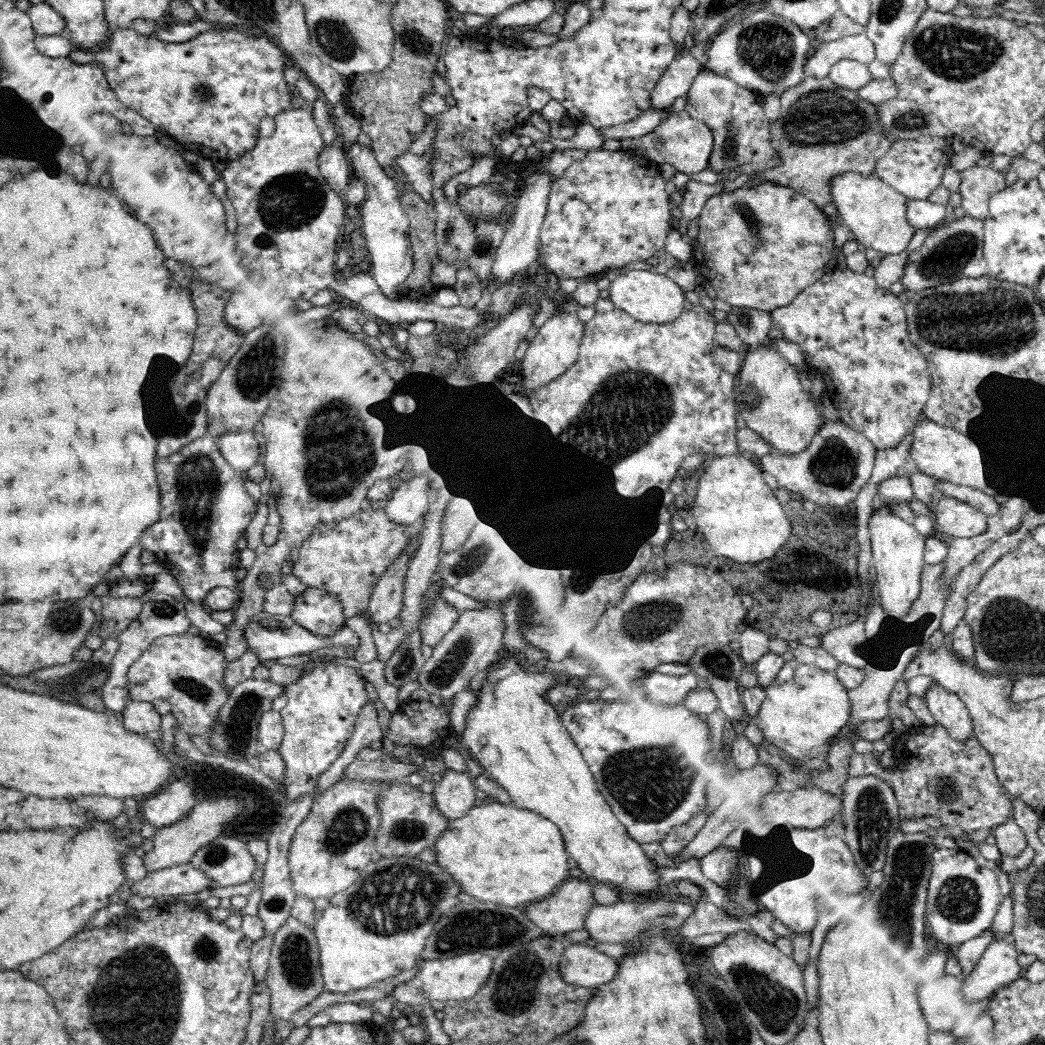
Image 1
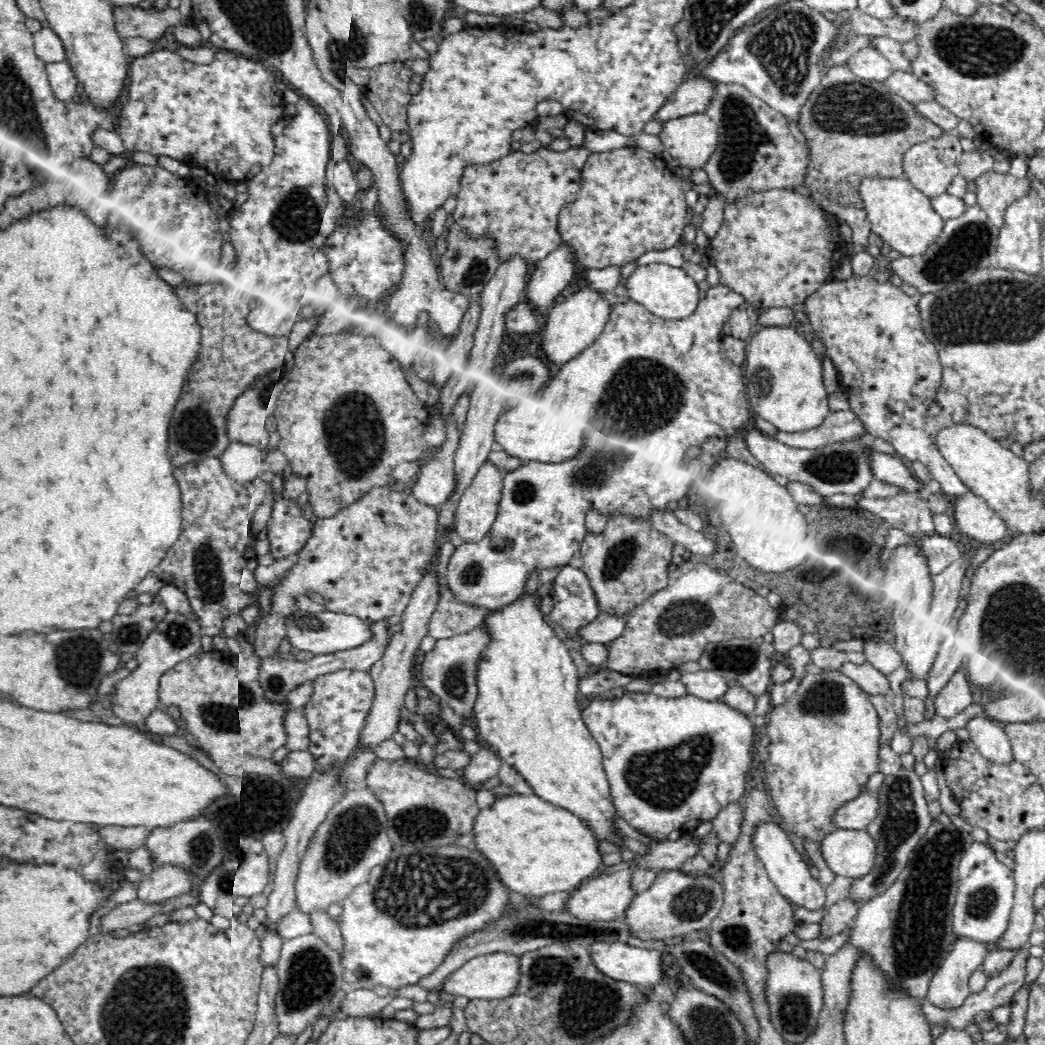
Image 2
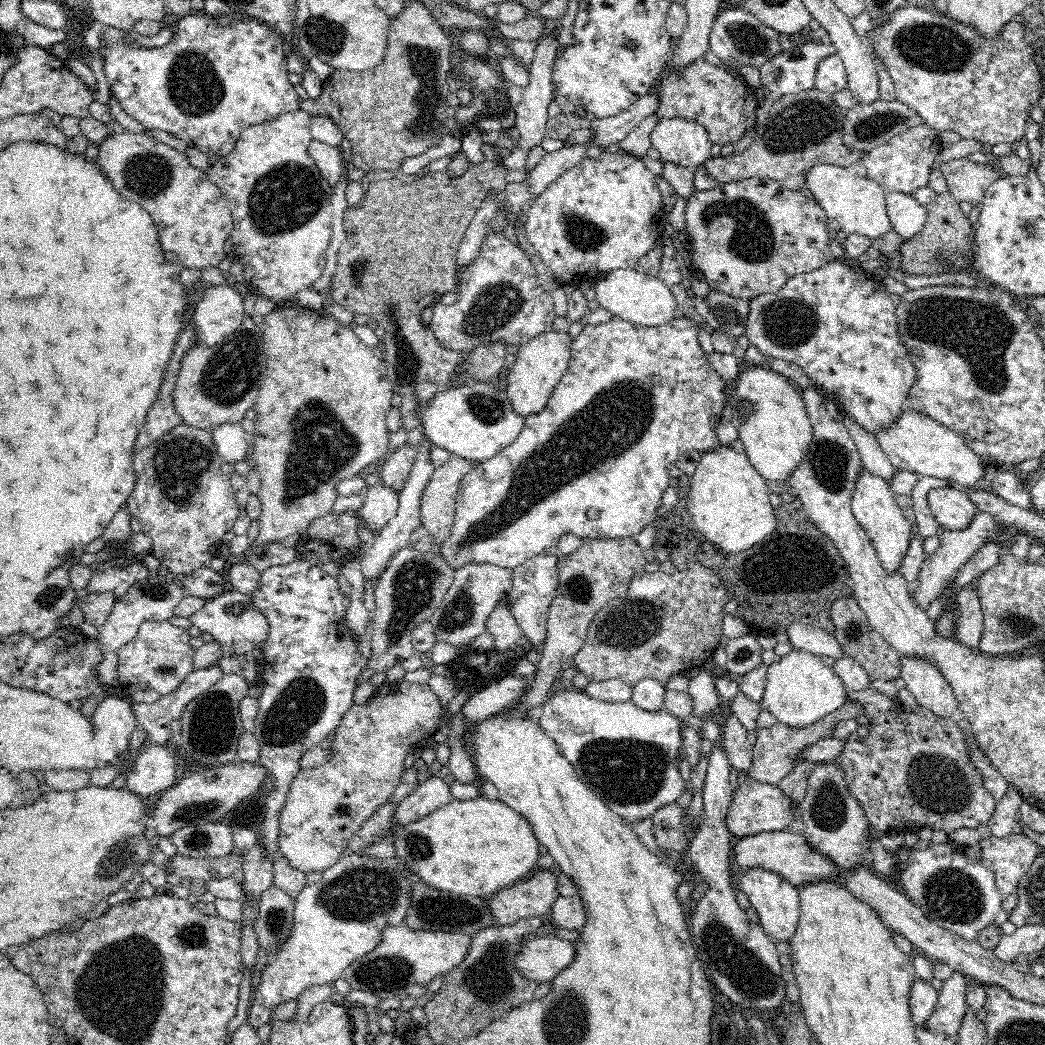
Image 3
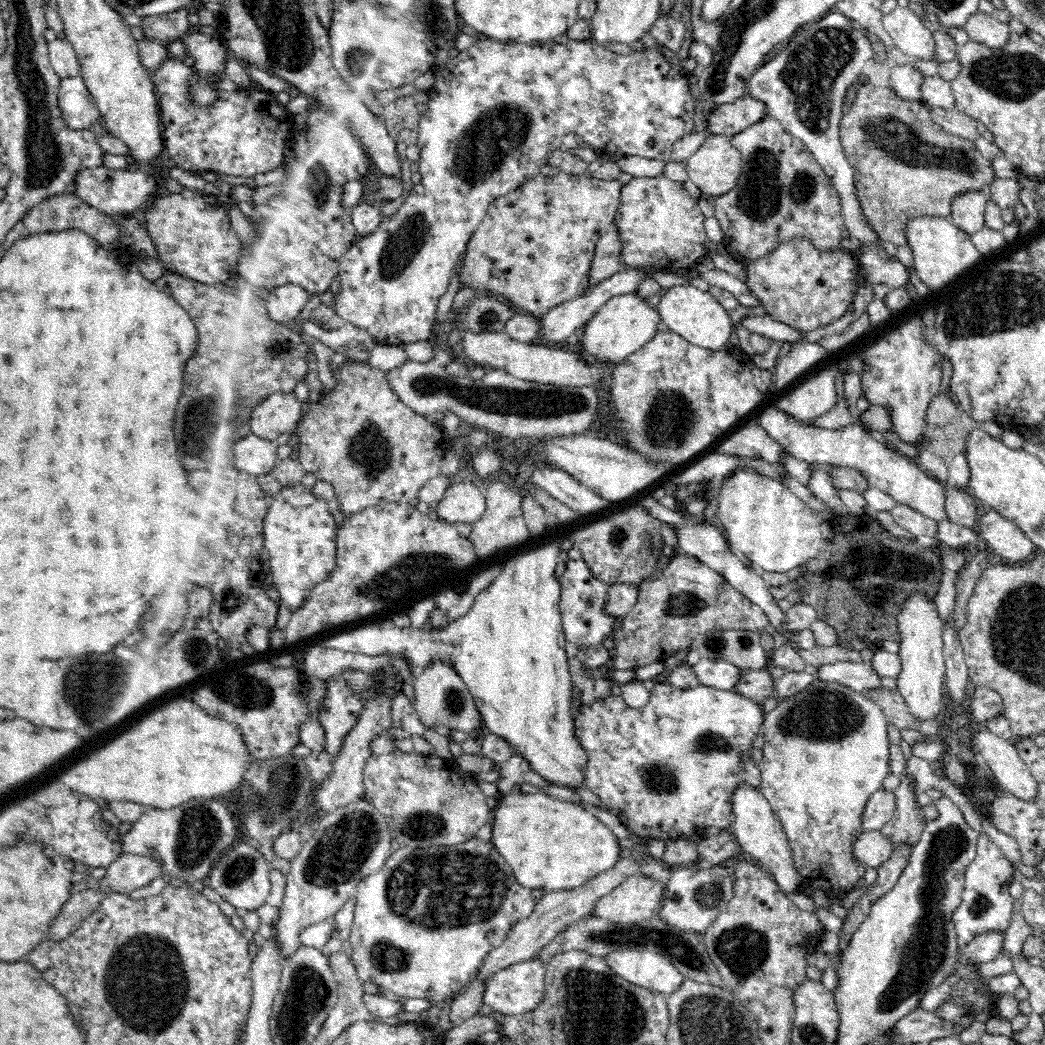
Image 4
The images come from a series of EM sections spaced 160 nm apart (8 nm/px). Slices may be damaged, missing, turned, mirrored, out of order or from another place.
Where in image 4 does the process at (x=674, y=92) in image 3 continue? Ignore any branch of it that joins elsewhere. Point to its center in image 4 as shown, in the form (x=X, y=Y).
(x=783, y=192)

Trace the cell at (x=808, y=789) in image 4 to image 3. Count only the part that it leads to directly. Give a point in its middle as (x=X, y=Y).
(x=799, y=690)

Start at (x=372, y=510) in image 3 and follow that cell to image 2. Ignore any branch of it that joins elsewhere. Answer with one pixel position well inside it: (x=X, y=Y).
(x=436, y=484)

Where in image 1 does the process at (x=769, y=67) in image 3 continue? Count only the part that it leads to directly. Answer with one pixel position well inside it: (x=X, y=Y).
(x=859, y=47)

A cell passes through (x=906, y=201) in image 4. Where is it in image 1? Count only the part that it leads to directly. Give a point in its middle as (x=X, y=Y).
(x=822, y=131)

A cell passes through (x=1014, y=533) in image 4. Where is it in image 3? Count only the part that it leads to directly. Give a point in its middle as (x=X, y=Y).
(x=952, y=509)

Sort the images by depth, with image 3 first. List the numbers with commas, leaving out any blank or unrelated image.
3, 1, 2, 4

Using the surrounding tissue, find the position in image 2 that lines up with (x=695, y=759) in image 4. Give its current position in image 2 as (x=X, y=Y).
(x=707, y=769)

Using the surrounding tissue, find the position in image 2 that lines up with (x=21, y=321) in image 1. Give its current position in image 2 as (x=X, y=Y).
(x=21, y=332)

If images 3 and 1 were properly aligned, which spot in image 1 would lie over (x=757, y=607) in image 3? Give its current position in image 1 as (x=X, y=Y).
(x=752, y=602)

